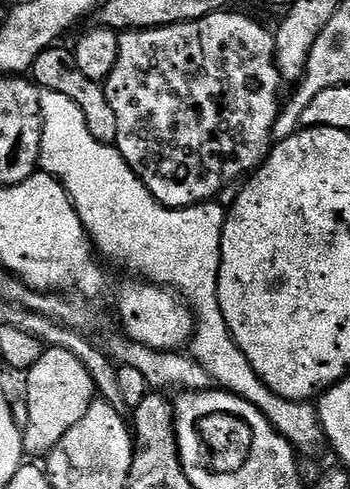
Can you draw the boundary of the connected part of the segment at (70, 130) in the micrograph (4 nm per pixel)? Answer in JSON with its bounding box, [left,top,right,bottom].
[38,90,327,459]

